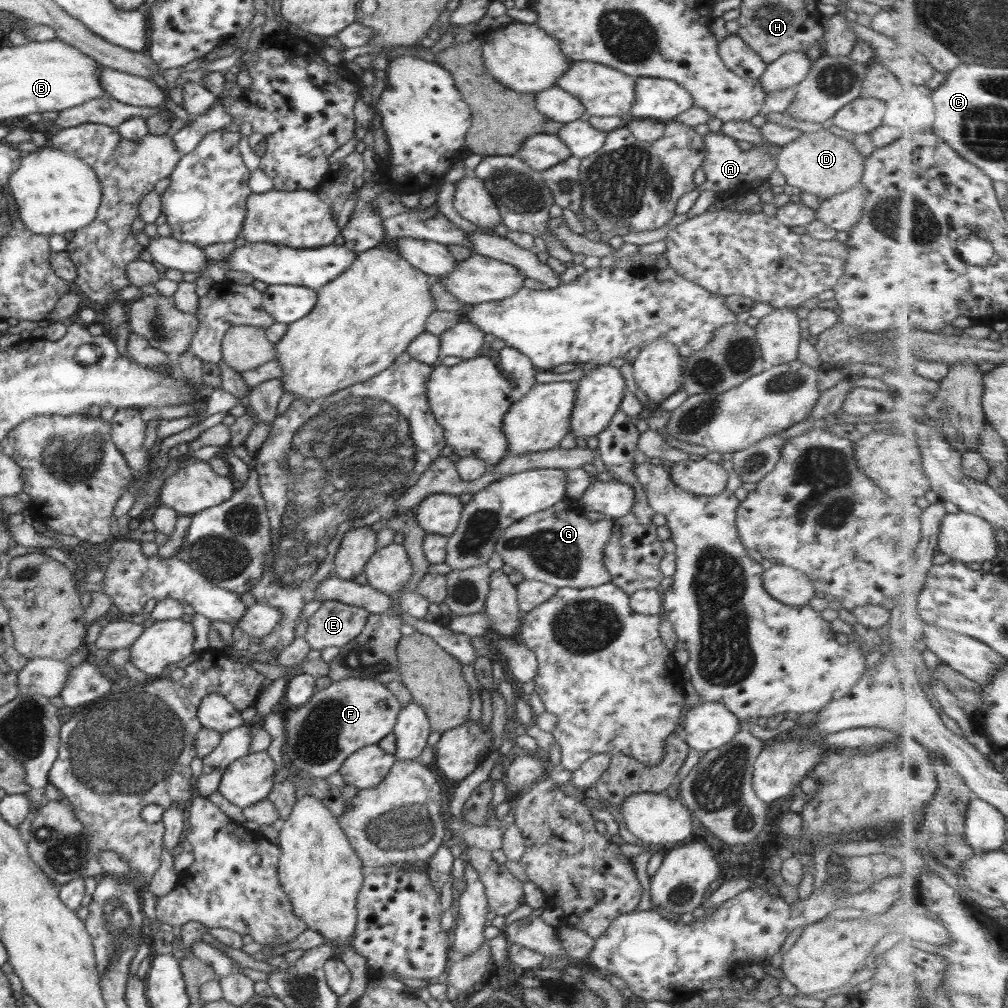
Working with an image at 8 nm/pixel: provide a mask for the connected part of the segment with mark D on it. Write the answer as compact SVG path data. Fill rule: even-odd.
M823 130L801 133L798 138L783 145L777 158L777 169L795 190L816 194L823 200L846 192L861 182L864 159L850 141L830 133L829 130Z

